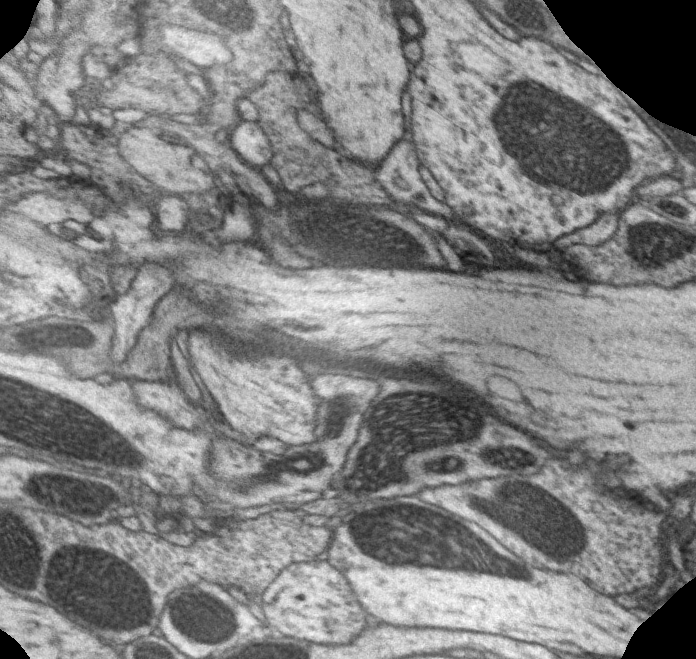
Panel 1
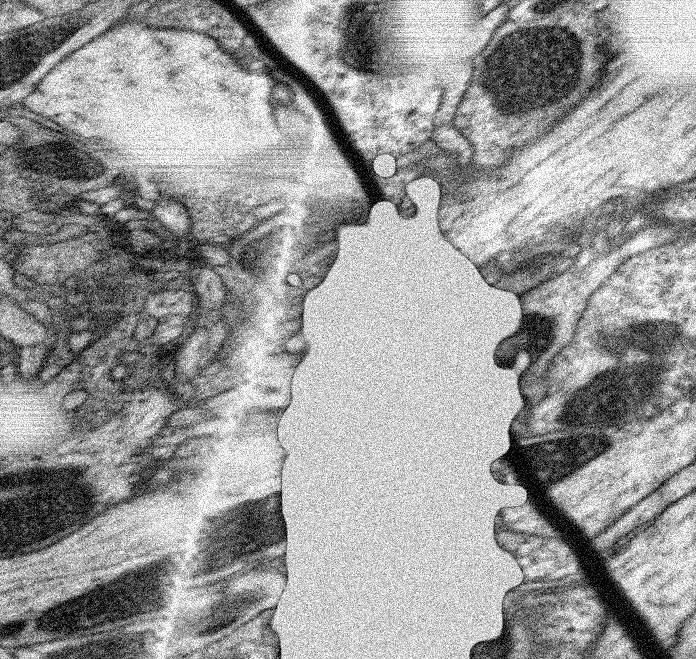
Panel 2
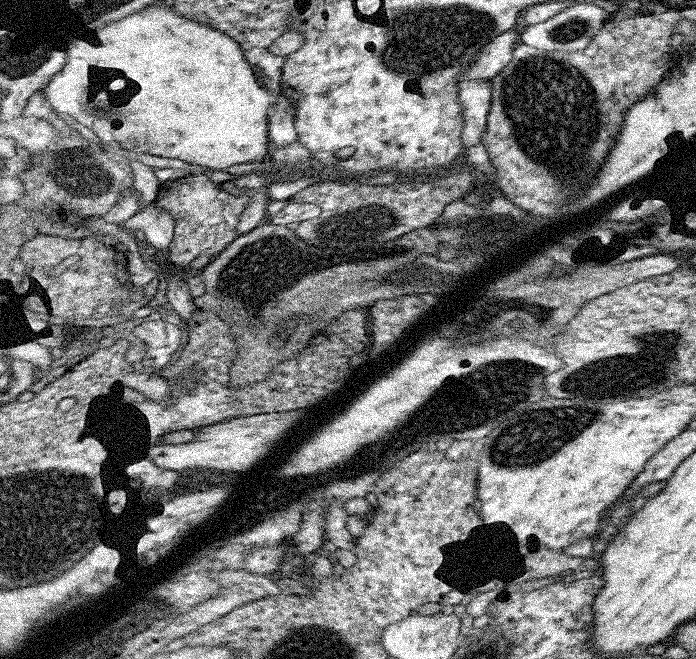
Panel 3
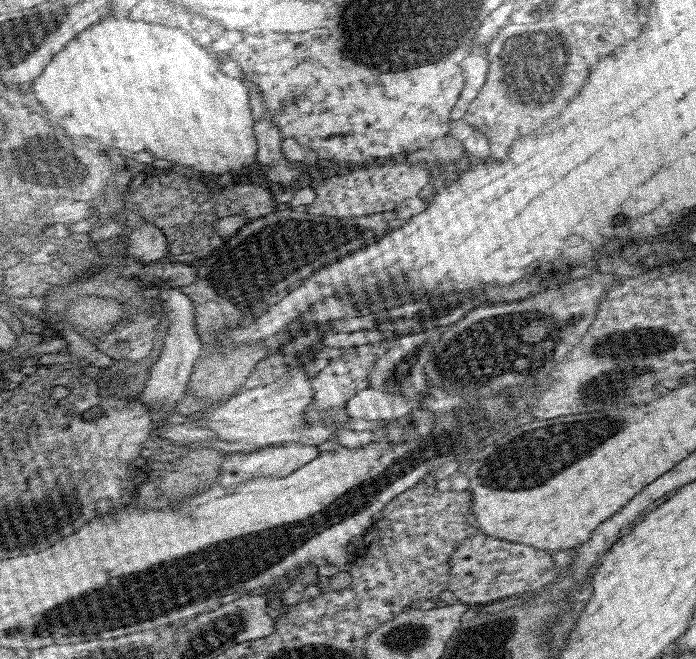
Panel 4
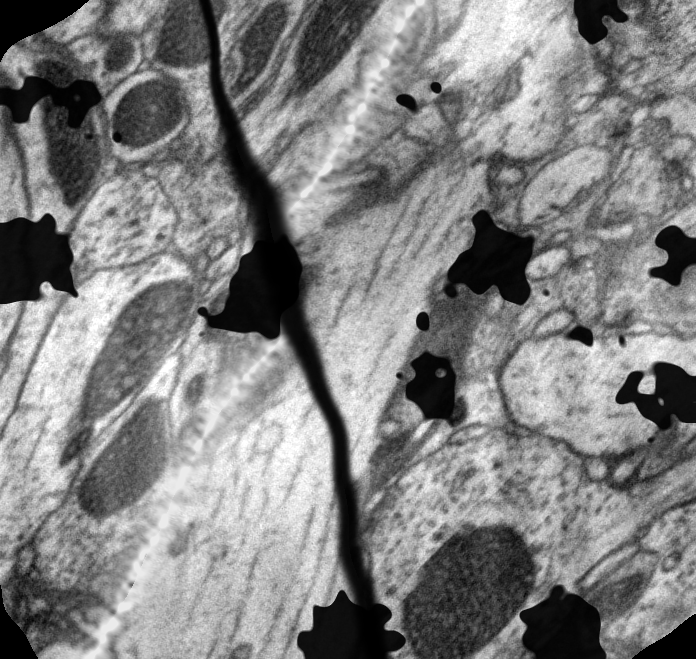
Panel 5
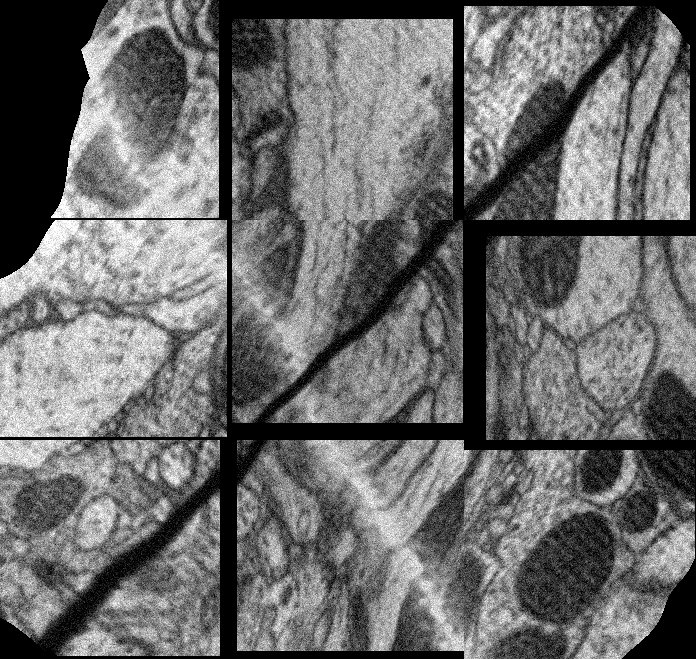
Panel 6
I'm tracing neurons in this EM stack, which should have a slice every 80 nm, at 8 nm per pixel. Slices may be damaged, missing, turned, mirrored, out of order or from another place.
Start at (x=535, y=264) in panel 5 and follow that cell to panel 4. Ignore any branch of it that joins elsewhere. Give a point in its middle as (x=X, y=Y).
(x=147, y=242)

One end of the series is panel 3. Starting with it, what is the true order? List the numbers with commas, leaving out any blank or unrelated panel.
3, 2, 4, 6, 1, 5

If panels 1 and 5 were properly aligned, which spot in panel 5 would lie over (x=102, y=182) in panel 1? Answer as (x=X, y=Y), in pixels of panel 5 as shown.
(x=558, y=122)

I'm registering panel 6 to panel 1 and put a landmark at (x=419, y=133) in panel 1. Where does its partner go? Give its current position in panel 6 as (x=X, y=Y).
(x=149, y=299)

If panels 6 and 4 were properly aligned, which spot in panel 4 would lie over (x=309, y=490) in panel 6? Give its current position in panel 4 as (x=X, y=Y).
(x=183, y=394)

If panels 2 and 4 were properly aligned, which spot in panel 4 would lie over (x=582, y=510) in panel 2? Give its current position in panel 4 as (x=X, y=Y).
(x=604, y=487)

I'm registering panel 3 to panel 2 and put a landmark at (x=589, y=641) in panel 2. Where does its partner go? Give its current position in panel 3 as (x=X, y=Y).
(x=571, y=637)

